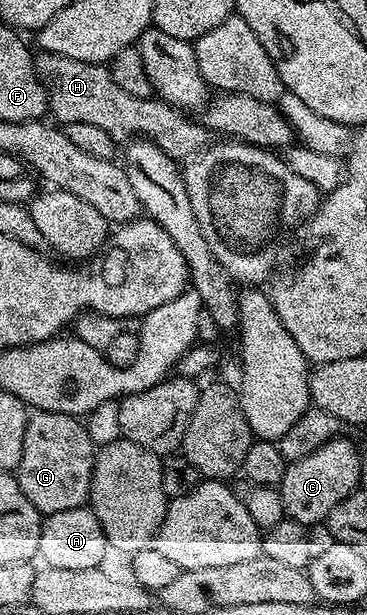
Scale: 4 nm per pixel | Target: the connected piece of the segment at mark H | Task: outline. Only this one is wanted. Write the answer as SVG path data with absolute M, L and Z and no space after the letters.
M38 53L33 59L33 66L37 70L37 79L43 84L43 88L49 93L48 113L58 118L56 121L61 124L95 124L103 128L108 134L118 140L132 140L138 138L149 138L167 156L178 160L188 160L195 154L200 154L206 146L210 145L211 134L206 130L200 121L192 122L192 117L178 110L170 102L162 102L160 98L140 98L130 96L123 92L119 84L109 75L104 65L96 62L84 62L83 60L67 60L67 56L55 56L54 54Z

